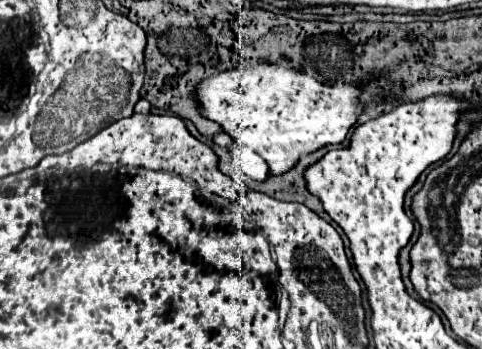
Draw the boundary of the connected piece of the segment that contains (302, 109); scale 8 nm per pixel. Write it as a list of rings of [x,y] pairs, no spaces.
[[[287,59],[257,65],[241,63],[229,71],[205,77],[195,87],[193,99],[201,115],[215,121],[223,133],[229,133],[235,145],[259,153],[269,165],[269,175],[281,175],[291,171],[301,157],[321,147],[345,143],[349,129],[363,113],[359,105],[363,85],[375,79],[379,75],[345,85],[325,85]]]

